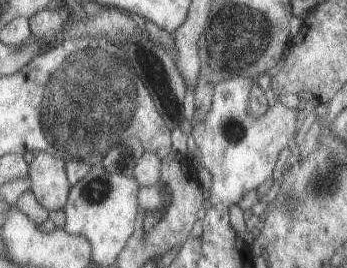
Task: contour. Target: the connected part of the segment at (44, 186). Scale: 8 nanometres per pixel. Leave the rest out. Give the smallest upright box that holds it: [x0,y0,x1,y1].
[32,153,72,211]

